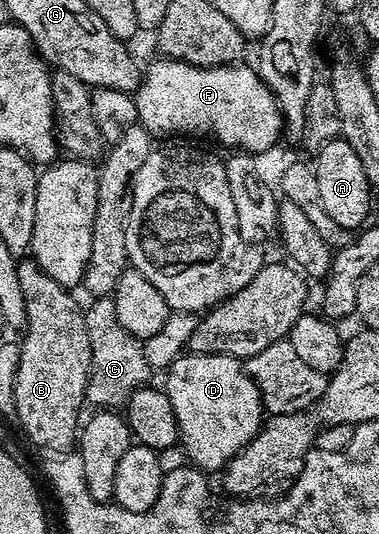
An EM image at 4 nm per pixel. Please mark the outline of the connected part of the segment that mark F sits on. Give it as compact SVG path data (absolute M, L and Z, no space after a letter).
M165 56L157 59L141 75L138 89L133 95L138 109L137 121L152 136L158 134L195 134L198 138L215 138L235 151L262 156L274 146L274 141L284 134L281 108L272 91L262 82L253 65L193 66Z

